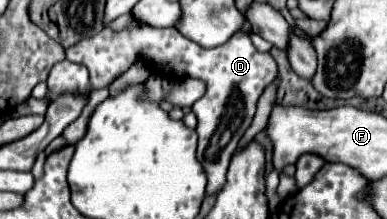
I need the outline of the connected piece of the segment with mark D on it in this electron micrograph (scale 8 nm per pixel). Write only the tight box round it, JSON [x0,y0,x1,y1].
[65,19,277,195]

